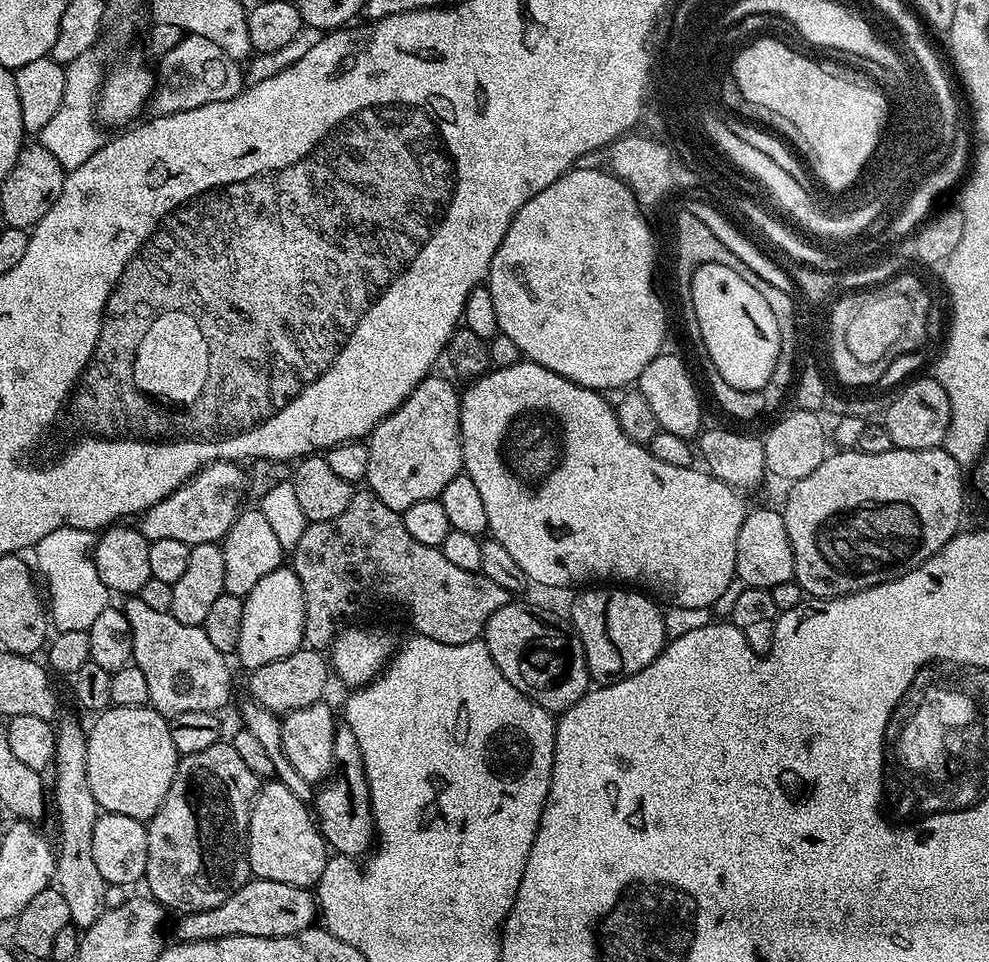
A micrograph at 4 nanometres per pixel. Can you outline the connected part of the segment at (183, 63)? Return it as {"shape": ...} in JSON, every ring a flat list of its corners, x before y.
{"shape":[[181,35,178,46,170,50,165,56,159,57,157,67,154,72,154,91,150,101,150,108,153,113,169,116,178,114,182,110,194,110,206,106,210,102,226,102,226,98,234,98,245,87,246,81,240,73,241,65,226,50,214,46,214,42,209,42,207,38,197,36]]}

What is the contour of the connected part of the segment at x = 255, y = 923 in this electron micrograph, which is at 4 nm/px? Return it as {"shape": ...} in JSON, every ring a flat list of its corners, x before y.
{"shape":[[249,878,241,888,230,894,230,898,226,898,226,902,222,902,222,906,201,912,185,912,179,918,175,939,180,942,221,940,231,936,293,936,317,923,318,905,315,895,307,888]]}

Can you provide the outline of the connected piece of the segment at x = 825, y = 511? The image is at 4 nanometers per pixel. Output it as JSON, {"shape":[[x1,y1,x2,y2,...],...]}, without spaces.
{"shape":[[893,446,886,454,866,454,859,450,851,451,833,451,825,456,822,466,818,466,818,470,814,470,814,474,795,481,789,487,792,489,789,490,788,497,785,498,784,505,782,505,784,521,786,522,786,534,792,543,792,553,796,563,794,579,801,585,803,591,812,598,846,596,849,592,861,592,863,588,869,588,875,584,904,576,910,569,926,562,926,558,930,558,938,550,942,550,942,546,946,546,946,542,950,542,950,538,955,536,962,528,962,524,960,524,960,515,964,512,964,480,960,477,962,469,958,462,954,462,954,458,950,458,950,454,944,451,943,447,906,450]]}

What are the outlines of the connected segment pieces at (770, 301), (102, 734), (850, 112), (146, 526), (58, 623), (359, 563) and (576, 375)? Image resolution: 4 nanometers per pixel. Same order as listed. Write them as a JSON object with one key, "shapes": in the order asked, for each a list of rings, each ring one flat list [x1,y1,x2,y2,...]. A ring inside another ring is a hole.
{"shapes":[[[688,209,682,211,676,218,676,282,678,284,678,294,681,297,679,303,681,307,685,307,692,303,692,272,704,264,716,264,729,267,734,273,741,275,746,282,754,282,756,290,760,290,766,301,766,306,774,313,775,321,778,322,780,346,779,354,782,357,775,363,774,374,771,378,788,378,789,363,784,359,790,352,792,343,792,312,796,309,795,297,783,293,778,286,772,286,764,279,759,278,754,270,750,270,748,266,732,250,722,245,718,238,707,229,706,224,698,218,694,210]],[[150,706,142,708,111,707,99,713,96,720,87,729,88,753,86,754,86,774,90,782,90,790,97,804,105,812,126,814,130,818,149,821,162,806,166,794,170,790,170,782,176,773,178,753,174,746,174,738,170,738,169,717,155,712]],[[783,39,759,40,755,41,756,48,744,46,744,56,736,63,736,76,746,98,753,100,755,109,765,108,800,131,799,139,810,146,814,157,810,168,820,184,824,183,832,192,851,189,861,179,861,172,874,155,889,123,887,98,868,84,855,84,827,72,812,61,811,55,789,48],[832,116,840,116,836,128,832,128],[872,128,876,128,879,136,872,136],[819,152,824,152,824,156,817,156],[844,164,852,164,852,168,844,168]],[[216,460,201,468,178,490,143,512,138,520,140,533,150,542,162,538,175,538,190,545,223,541,242,511,244,492,246,496,246,472,240,468,243,467,231,460]],[[63,527,46,534,46,538,42,538,42,542,35,546,34,568,42,580,44,575,46,600,50,605,50,624,56,632,66,630,88,632,90,626,94,626,98,614,102,614,102,610,110,607,108,587,102,582,102,578,98,578,98,570,92,557,97,539,96,532]],[[371,490,363,491,353,491,346,510,342,510,338,518,310,522,306,530,302,530,298,546,291,549,290,567,298,582,302,582,304,644,317,650,331,649,338,633,336,620,354,615,360,608,360,600,381,600,384,604,397,600,408,611,408,620,416,627,415,635,434,638,434,642,465,644,481,639,484,623,490,614,494,614,494,610,502,610,502,606,510,603,510,594,479,572,454,566,439,548,422,546,422,542,410,538,403,515,386,506,386,502,382,502]],[[583,166,573,167,565,172,553,184,546,186,546,190,534,194,534,198,530,198,530,202,526,202,522,210,518,210,518,214,506,230,506,238,502,238,490,262,486,286,490,290,490,298,494,298,494,314,498,314,501,333,517,344,521,357,533,360,538,366,546,366,546,370,554,370,554,374,560,374,562,378,587,388,624,390,639,381,642,370,650,366,655,356,661,355,663,348,660,347,664,344,664,304,660,301,655,286,652,285,656,244,652,241,652,228,648,225,647,218,649,219,642,211,640,203,634,202,632,196,628,196,628,185,620,188,616,180,608,180,608,172]]]}

